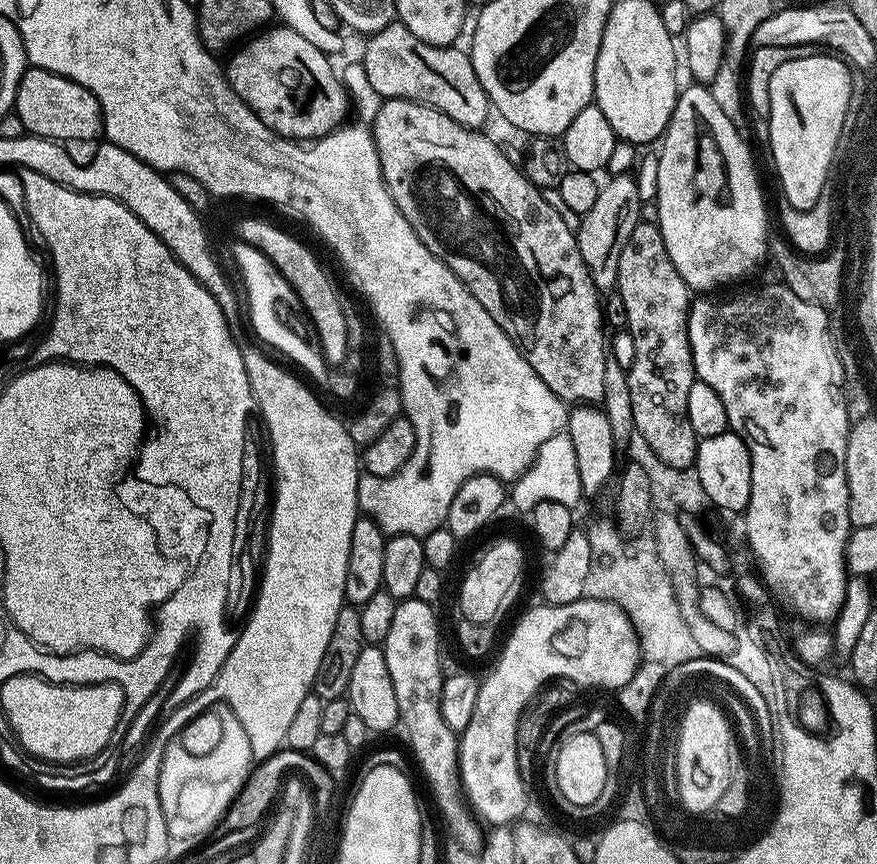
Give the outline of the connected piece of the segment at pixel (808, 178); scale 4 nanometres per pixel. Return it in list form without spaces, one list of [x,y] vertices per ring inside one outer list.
[[[836,54],[794,58],[794,62],[778,66],[770,78],[770,110],[766,117],[768,144],[772,147],[780,192],[792,208],[802,212],[811,211],[822,193],[854,91],[853,69],[848,69],[843,62]]]

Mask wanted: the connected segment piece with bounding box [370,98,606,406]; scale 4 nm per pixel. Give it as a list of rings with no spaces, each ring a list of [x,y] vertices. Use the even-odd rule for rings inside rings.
[[[385,99],[376,115],[371,117],[370,127],[378,150],[382,178],[388,187],[390,198],[394,202],[394,206],[398,206],[402,218],[406,218],[406,222],[410,222],[414,234],[418,234],[418,238],[422,238],[426,250],[430,250],[430,254],[437,256],[462,281],[466,290],[470,290],[470,294],[474,294],[474,298],[478,298],[478,302],[482,302],[486,314],[490,314],[490,318],[494,318],[494,322],[498,322],[501,330],[523,352],[526,362],[530,362],[534,374],[538,378],[542,378],[542,382],[546,382],[546,386],[550,386],[550,390],[556,397],[569,406],[599,405],[604,399],[604,375],[606,374],[606,336],[604,340],[604,312],[600,309],[601,293],[594,286],[594,282],[582,262],[582,254],[578,250],[573,225],[568,225],[560,217],[561,209],[555,203],[552,205],[544,197],[547,195],[536,185],[530,183],[528,177],[517,165],[516,168],[512,165],[512,160],[508,157],[511,155],[501,145],[495,144],[483,131],[464,128],[429,104],[419,104],[416,100]]]

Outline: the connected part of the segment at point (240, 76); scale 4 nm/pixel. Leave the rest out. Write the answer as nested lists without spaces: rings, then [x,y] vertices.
[[[283,26],[275,27],[269,27],[253,35],[231,53],[232,61],[226,64],[228,85],[234,90],[234,94],[238,94],[238,98],[242,98],[242,102],[246,102],[246,106],[250,106],[252,113],[271,132],[286,140],[311,142],[328,135],[329,132],[335,132],[345,121],[344,114],[348,108],[350,110],[350,96],[337,69],[335,72],[331,62],[328,61],[331,60],[329,53],[318,50],[318,46],[306,42],[306,38],[302,38],[302,34],[294,34],[294,30]]]

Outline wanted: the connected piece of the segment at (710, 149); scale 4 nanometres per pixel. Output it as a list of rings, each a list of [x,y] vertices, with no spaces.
[[[690,84],[690,87],[681,89],[676,98],[676,105],[672,111],[672,117],[668,123],[668,128],[662,137],[661,146],[658,149],[660,161],[658,162],[658,190],[654,207],[660,217],[658,223],[660,233],[666,242],[666,254],[670,254],[670,262],[674,262],[674,270],[682,274],[684,281],[688,283],[689,289],[704,294],[707,288],[716,288],[719,284],[728,284],[731,280],[740,280],[760,259],[766,256],[768,252],[768,241],[770,232],[768,232],[768,208],[764,205],[764,192],[760,189],[760,180],[756,177],[756,168],[752,165],[752,152],[748,149],[746,141],[740,137],[740,132],[736,129],[736,124],[730,117],[724,113],[725,105],[714,98],[714,94],[707,85]]]

